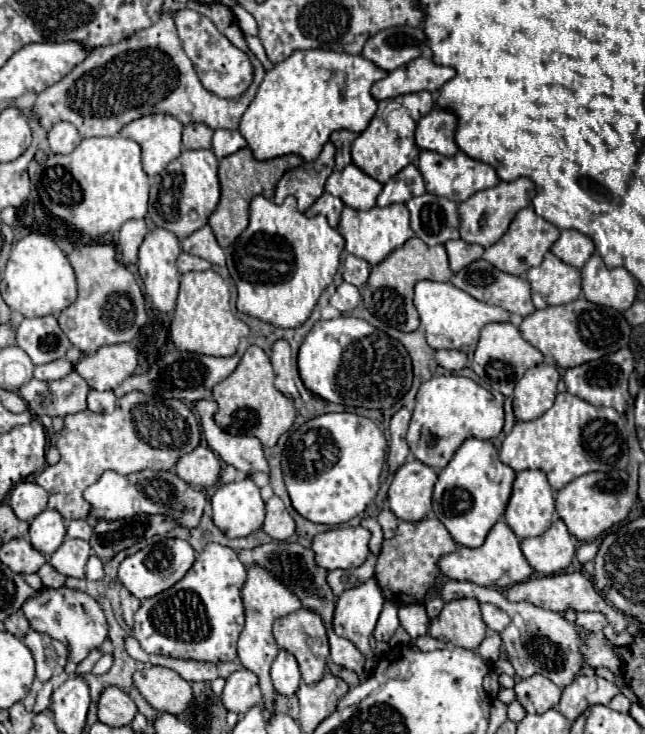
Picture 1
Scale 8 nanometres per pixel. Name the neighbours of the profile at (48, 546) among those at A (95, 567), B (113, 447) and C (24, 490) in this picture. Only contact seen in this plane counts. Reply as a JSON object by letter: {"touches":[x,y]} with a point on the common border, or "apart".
{"A":"apart","B":{"touches":[59,513]},"C":{"touches":[39,513]}}

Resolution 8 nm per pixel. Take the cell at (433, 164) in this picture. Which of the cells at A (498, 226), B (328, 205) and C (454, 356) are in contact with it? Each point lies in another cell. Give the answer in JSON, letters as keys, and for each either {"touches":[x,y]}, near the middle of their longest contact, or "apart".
{"A":{"touches":[478,191]},"B":"apart","C":"apart"}

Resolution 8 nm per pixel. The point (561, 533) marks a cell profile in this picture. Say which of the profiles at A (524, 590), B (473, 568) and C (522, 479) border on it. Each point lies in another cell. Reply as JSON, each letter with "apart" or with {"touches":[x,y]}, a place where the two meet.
{"A":{"touches":[549,574]},"B":{"touches":[526,558]},"C":{"touches":[541,533]}}

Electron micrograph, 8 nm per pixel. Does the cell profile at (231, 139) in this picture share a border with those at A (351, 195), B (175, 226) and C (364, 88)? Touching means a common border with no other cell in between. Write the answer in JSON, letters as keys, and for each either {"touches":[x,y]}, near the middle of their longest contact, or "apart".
{"A":"apart","B":{"touches":[214,154]},"C":{"touches":[243,137]}}

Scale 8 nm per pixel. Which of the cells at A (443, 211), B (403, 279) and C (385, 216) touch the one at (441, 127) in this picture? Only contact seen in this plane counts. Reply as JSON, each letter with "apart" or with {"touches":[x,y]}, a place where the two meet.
{"A":"apart","B":"apart","C":"apart"}

